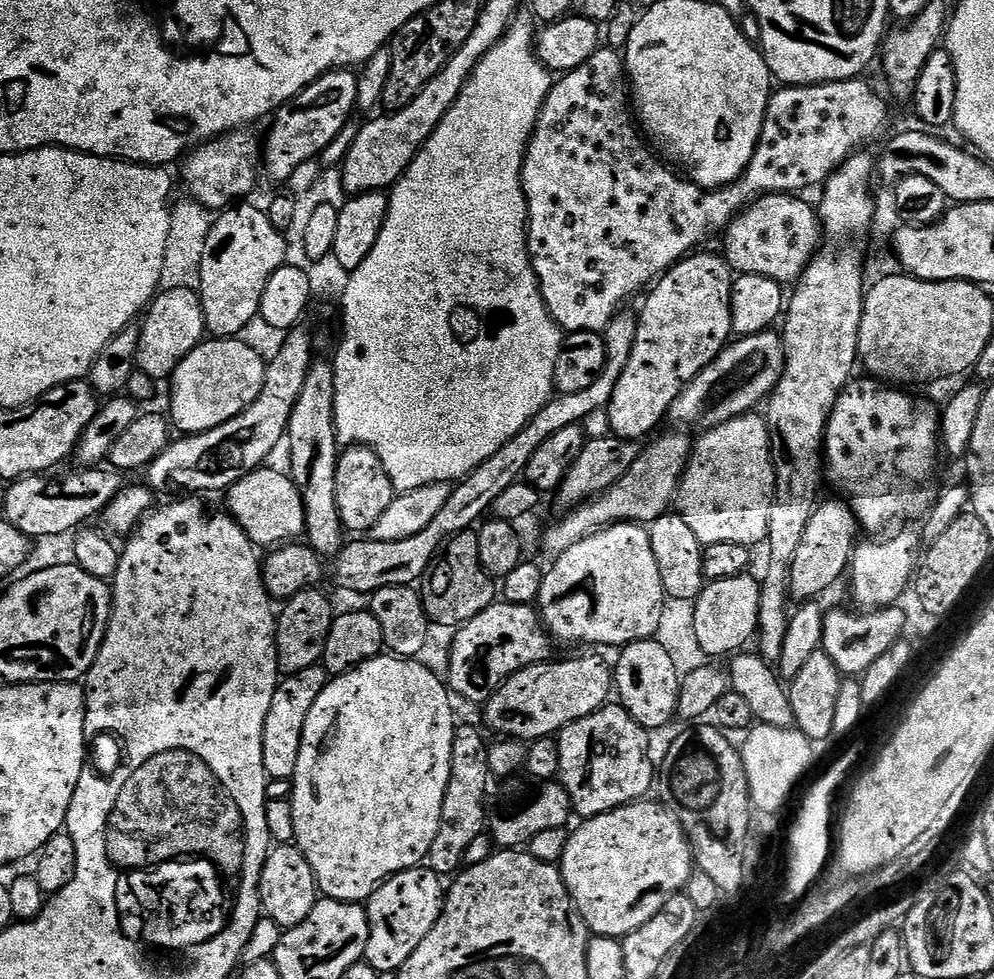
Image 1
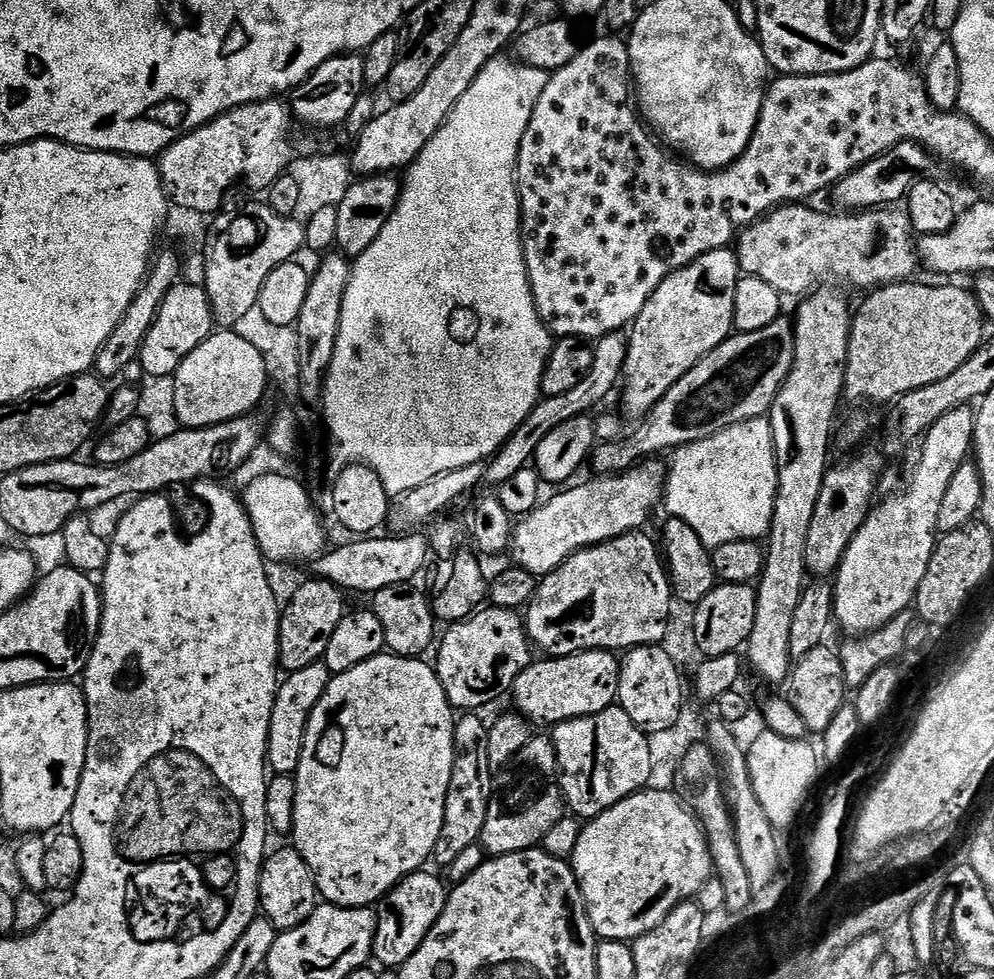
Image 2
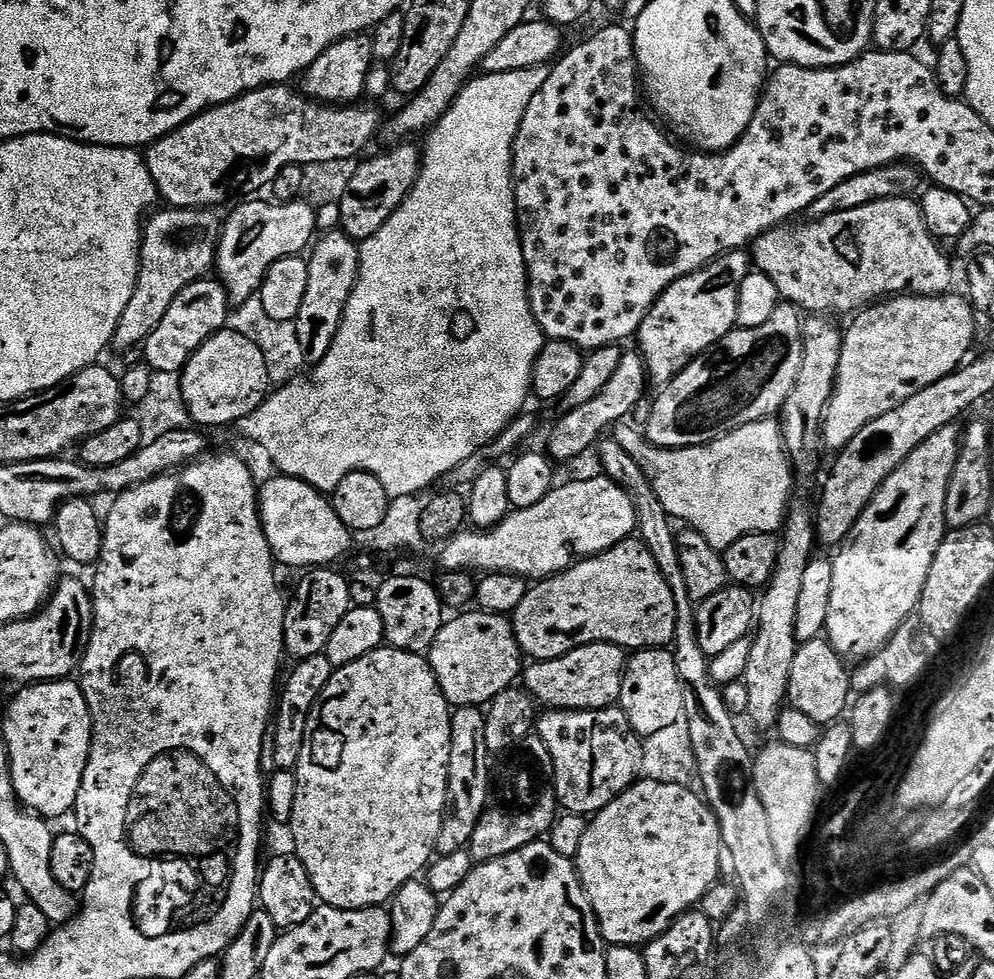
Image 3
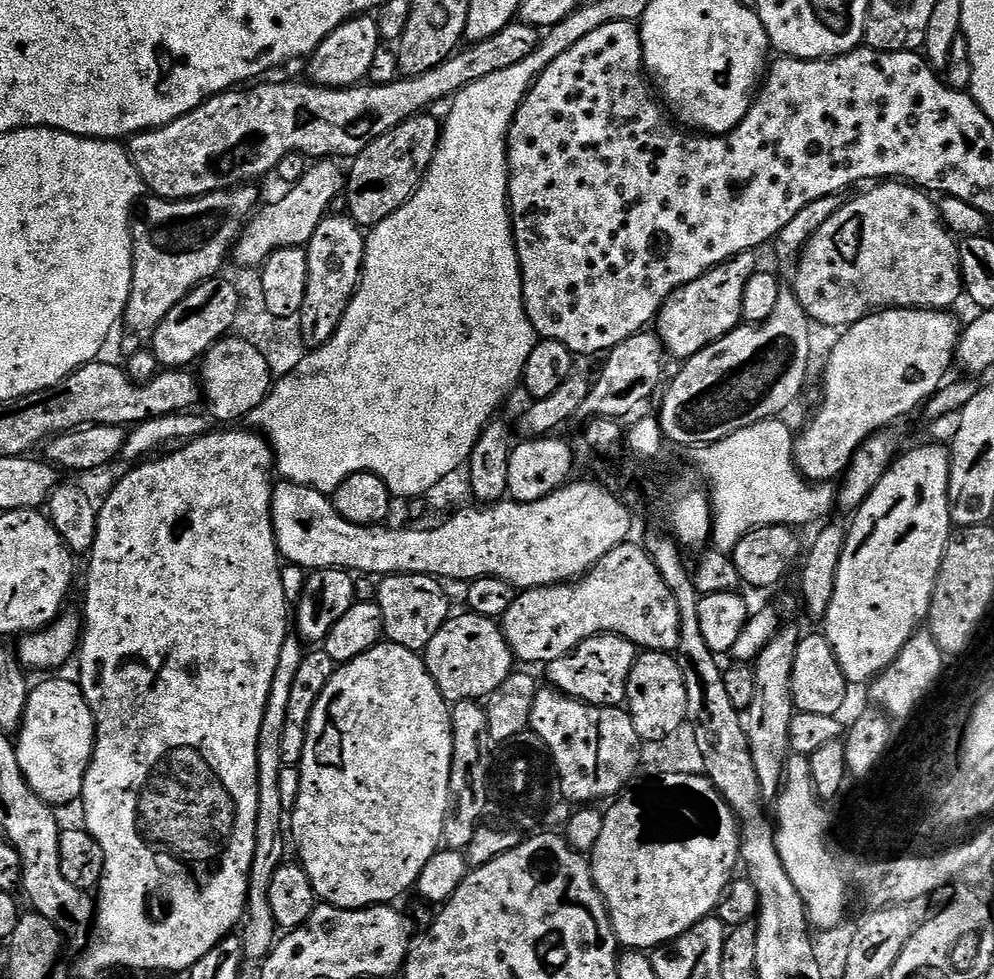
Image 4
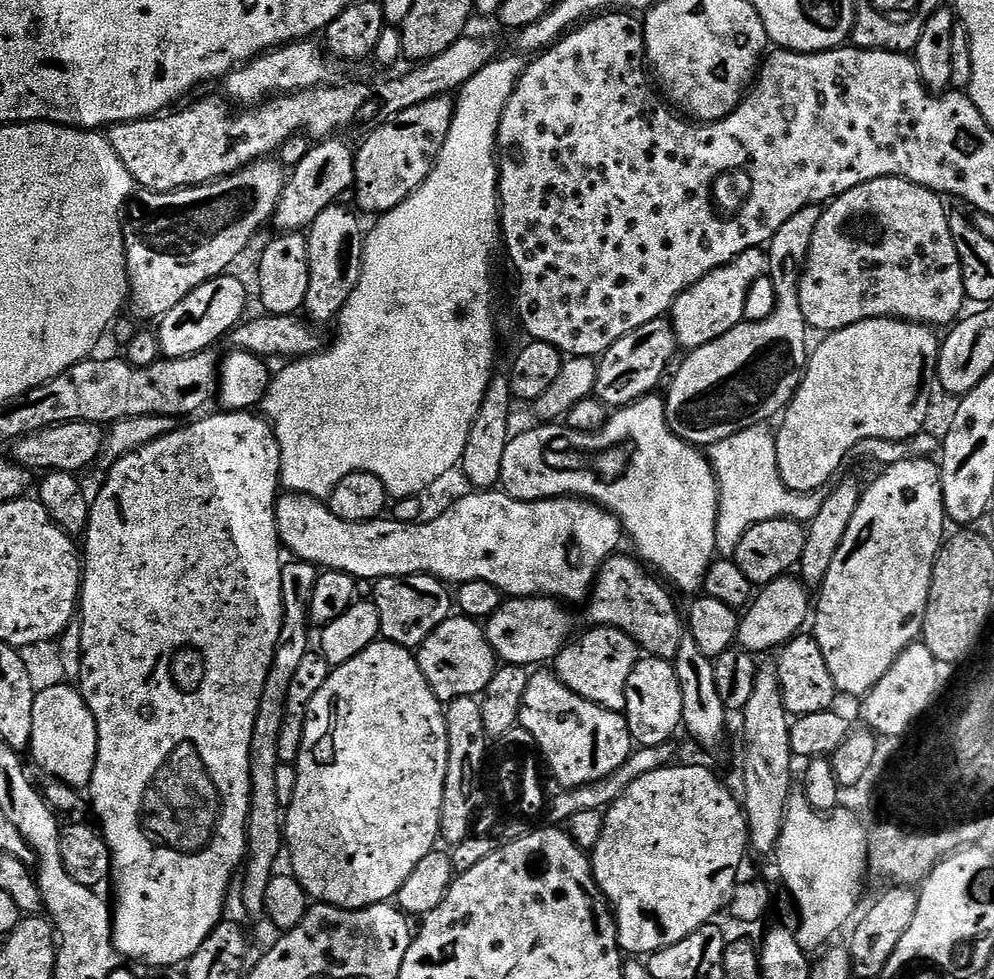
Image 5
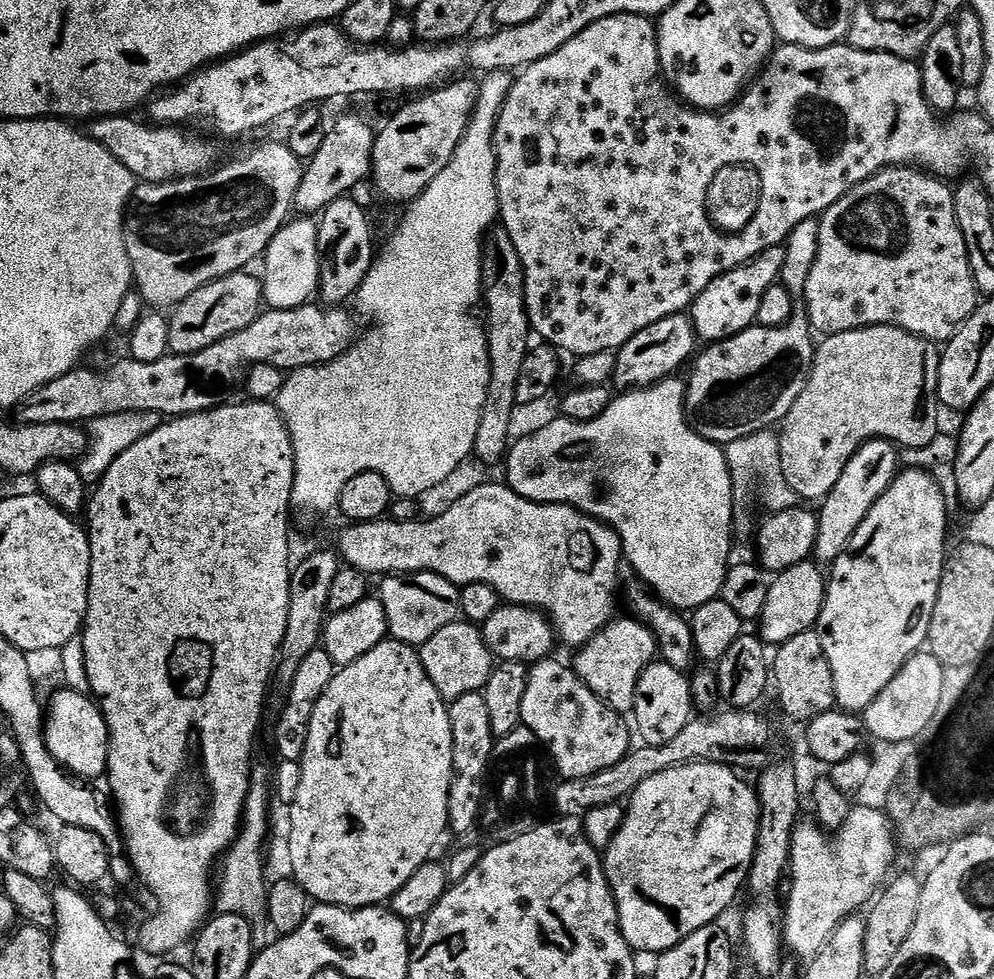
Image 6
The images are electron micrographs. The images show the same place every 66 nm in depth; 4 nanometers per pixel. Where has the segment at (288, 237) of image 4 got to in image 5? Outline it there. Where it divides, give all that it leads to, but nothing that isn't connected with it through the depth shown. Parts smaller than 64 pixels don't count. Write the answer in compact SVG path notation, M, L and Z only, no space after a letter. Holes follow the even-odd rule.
M329 138L312 146L302 162L290 172L290 182L285 183L280 205L276 208L274 224L284 234L300 234L312 227L315 219L327 207L335 205L344 191L356 182L354 148L343 144L343 139Z

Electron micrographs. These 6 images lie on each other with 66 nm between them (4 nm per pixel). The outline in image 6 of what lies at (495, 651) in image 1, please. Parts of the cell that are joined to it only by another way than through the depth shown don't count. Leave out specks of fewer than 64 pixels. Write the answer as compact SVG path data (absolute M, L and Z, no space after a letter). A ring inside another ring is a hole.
M457 622L442 626L434 638L419 649L420 661L438 694L451 702L471 692L483 693L494 667L492 651L486 646L483 631L475 623Z

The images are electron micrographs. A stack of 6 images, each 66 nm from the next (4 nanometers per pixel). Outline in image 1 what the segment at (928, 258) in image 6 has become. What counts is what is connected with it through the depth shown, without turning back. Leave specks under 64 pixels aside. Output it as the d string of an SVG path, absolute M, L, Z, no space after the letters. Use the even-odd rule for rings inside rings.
M786 192L761 196L732 219L722 236L722 252L733 273L768 276L781 286L795 285L822 244L817 209L800 199L804 198Z

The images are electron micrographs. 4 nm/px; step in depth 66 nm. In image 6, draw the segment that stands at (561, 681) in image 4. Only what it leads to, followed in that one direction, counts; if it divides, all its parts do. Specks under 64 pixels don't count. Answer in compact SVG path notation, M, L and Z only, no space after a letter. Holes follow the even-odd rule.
M635 618L613 619L589 644L575 653L576 677L614 712L631 713L642 670L657 659L656 635Z

